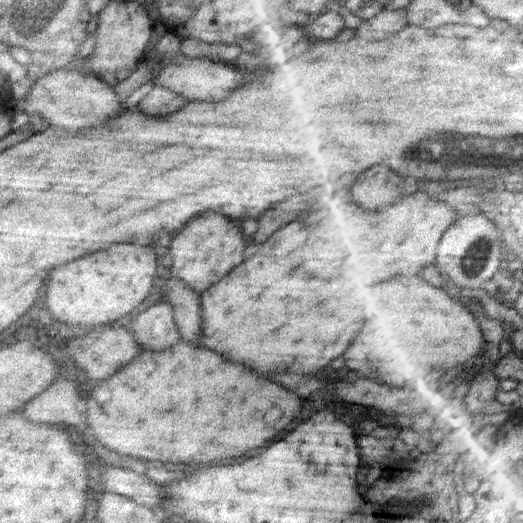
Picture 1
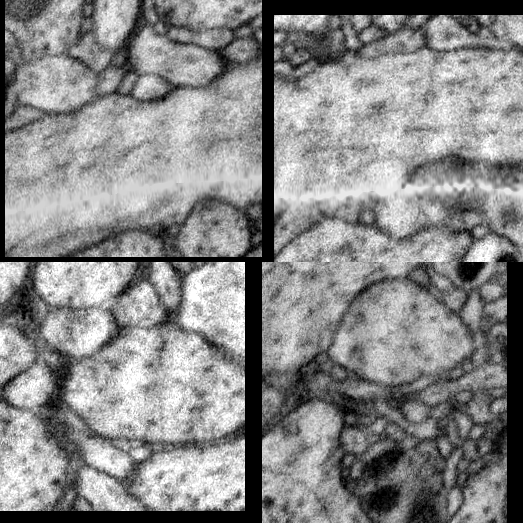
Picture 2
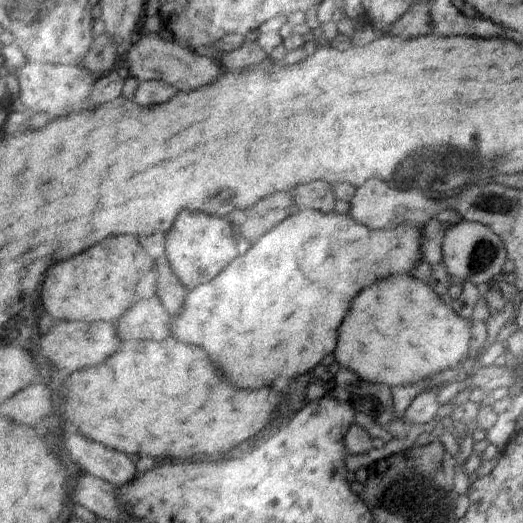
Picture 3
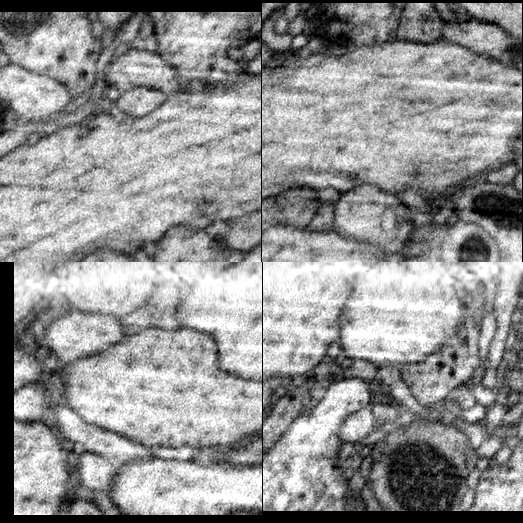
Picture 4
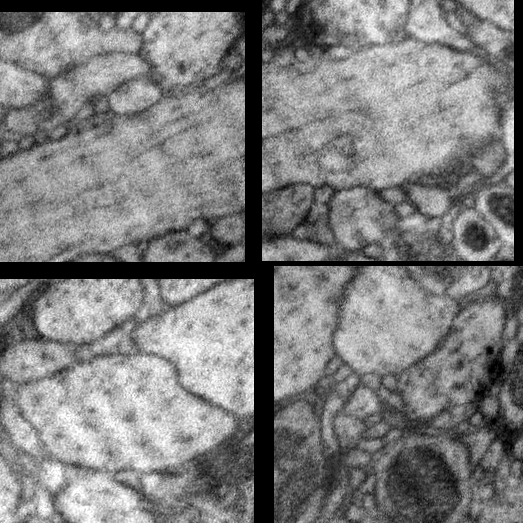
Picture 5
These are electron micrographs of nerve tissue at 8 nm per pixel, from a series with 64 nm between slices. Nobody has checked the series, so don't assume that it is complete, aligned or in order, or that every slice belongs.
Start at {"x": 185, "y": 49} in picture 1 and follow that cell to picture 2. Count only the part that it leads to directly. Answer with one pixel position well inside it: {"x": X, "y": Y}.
{"x": 220, "y": 39}

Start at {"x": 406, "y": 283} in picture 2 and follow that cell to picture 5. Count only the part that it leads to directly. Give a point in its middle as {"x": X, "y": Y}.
{"x": 388, "y": 324}

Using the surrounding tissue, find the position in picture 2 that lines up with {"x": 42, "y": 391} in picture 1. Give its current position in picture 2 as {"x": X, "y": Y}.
{"x": 29, "y": 371}

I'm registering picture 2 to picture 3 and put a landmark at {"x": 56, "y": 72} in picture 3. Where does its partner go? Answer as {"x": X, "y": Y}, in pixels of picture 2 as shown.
{"x": 52, "y": 67}

